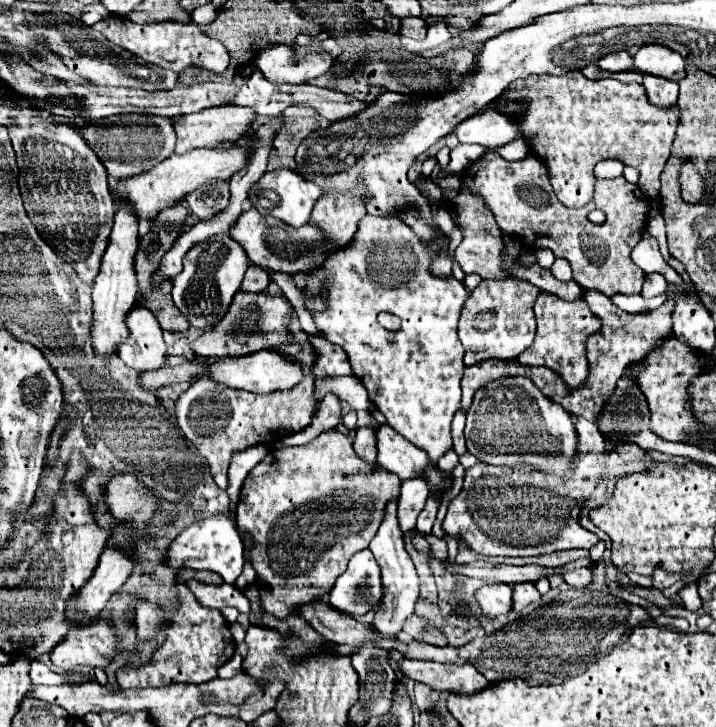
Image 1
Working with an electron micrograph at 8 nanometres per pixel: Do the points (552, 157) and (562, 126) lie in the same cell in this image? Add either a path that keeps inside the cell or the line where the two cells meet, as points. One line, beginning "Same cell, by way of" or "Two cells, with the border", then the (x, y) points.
Same cell, by way of (557, 141)

